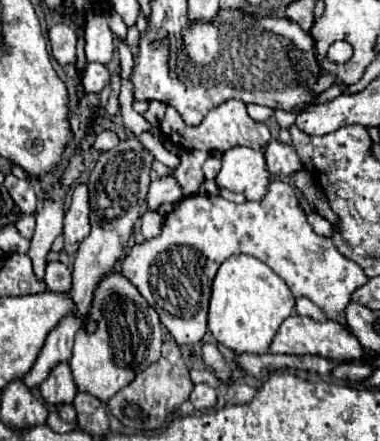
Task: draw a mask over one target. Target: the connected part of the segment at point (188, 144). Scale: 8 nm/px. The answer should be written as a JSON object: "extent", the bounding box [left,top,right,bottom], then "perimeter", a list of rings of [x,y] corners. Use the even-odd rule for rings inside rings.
{"extent":[160,100,270,150],"perimeter":[[[228,100],[224,104],[220,104],[218,108],[214,108],[200,126],[188,126],[184,124],[182,116],[178,114],[176,108],[168,106],[164,120],[160,122],[160,130],[166,138],[170,138],[178,148],[184,150],[230,150],[234,146],[248,146],[254,150],[264,148],[270,142],[270,130],[264,122],[254,122],[248,112],[246,112],[246,104],[242,100]]]}

